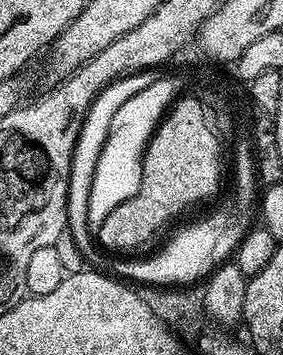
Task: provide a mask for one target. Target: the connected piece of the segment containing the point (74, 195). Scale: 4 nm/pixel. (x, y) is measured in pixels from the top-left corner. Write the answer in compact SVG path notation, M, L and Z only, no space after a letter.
M155 70L135 72L132 76L122 76L120 80L115 80L109 86L105 86L105 90L101 90L101 94L97 94L93 106L89 106L89 114L85 114L85 122L79 131L71 159L71 177L67 187L66 226L66 231L71 234L73 242L84 254L90 254L94 248L97 248L96 241L93 239L92 225L87 222L87 211L89 210L89 190L93 182L93 174L97 170L97 158L101 158L101 150L105 146L105 138L109 134L109 122L113 122L113 114L117 114L117 110L121 110L121 106L125 106L125 102L129 102L129 98L133 98L133 94L141 94L141 90L145 90L145 86L153 86L153 82L157 82L159 78L160 73Z

